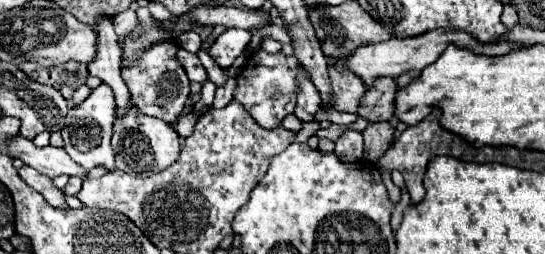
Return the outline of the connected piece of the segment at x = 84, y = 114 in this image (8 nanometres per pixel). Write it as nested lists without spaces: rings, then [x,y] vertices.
[[[101,84],[89,94],[89,98],[83,104],[69,108],[65,116],[65,126],[61,128],[61,136],[65,142],[67,154],[77,164],[83,164],[85,168],[105,166],[107,170],[115,170],[115,158],[111,150],[113,122],[115,122],[115,98],[111,96],[111,88],[107,84]]]

